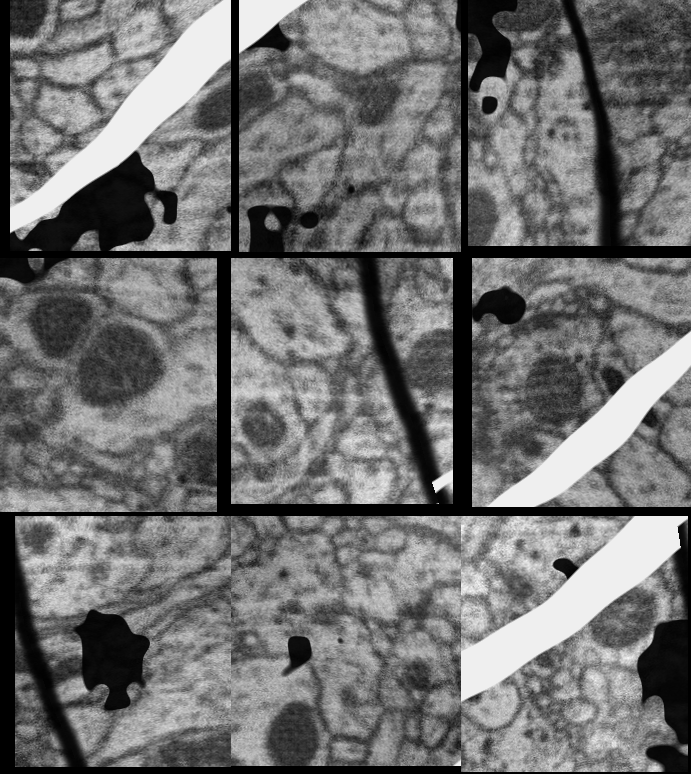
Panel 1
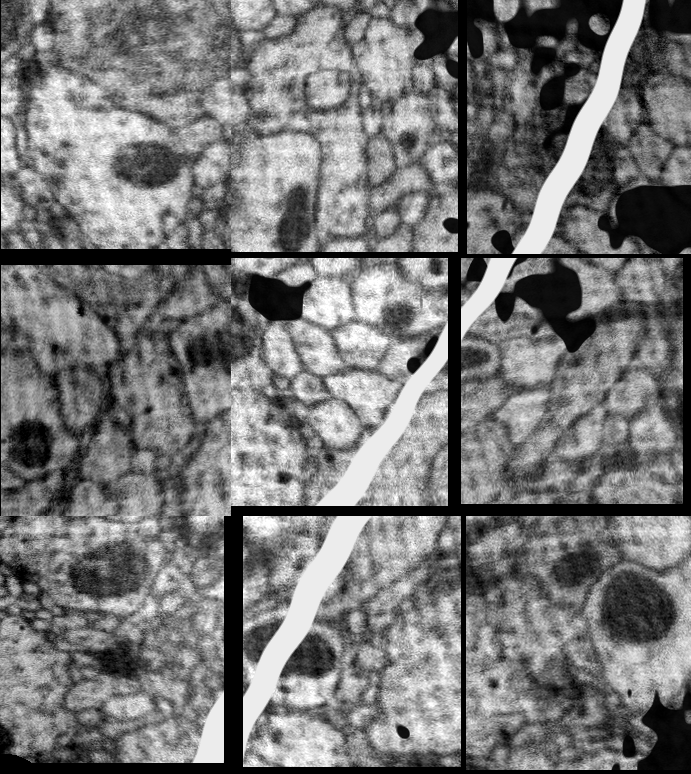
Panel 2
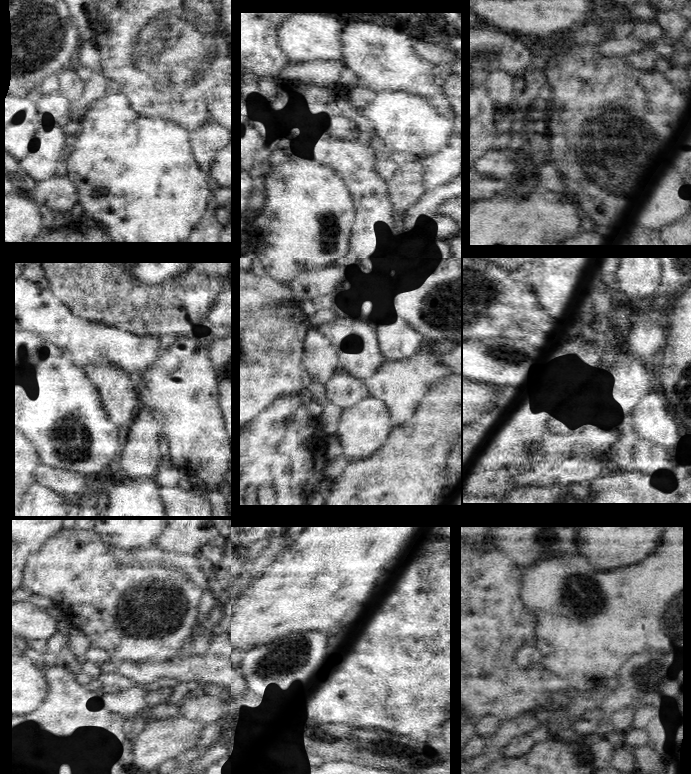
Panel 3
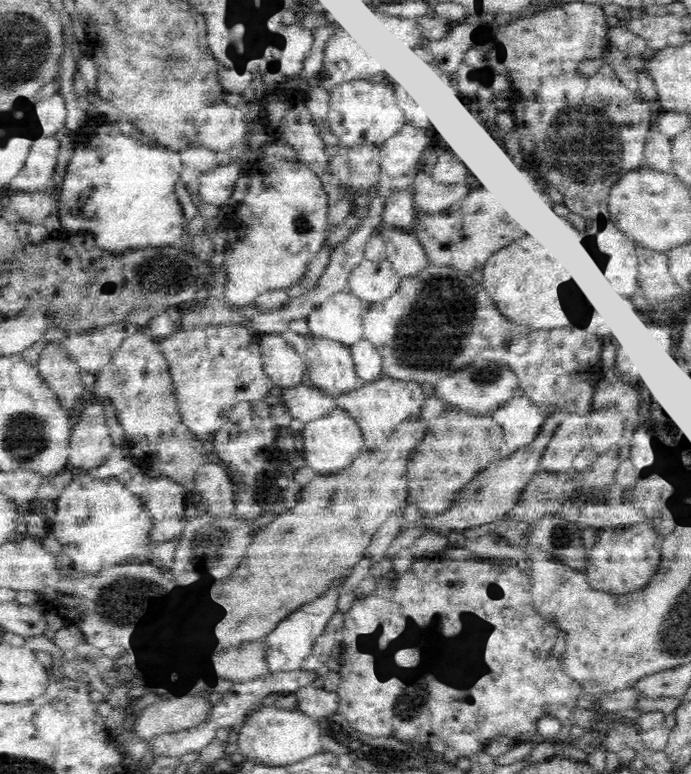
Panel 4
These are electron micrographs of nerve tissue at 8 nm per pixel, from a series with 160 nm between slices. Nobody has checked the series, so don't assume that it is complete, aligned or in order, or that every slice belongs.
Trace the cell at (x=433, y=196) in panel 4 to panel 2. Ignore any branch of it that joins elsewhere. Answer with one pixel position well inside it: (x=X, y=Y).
(x=413, y=177)

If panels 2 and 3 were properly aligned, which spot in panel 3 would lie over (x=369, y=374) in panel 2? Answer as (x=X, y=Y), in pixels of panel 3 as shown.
(x=404, y=370)

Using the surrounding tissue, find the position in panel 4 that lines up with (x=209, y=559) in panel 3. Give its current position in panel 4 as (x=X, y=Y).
(x=180, y=553)

